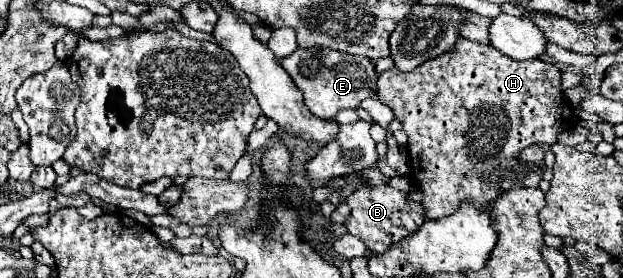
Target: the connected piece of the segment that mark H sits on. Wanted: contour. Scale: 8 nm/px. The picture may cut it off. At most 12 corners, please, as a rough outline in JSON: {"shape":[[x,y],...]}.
{"shape":[[458,39],[380,73],[426,219],[574,119],[562,73]]}

